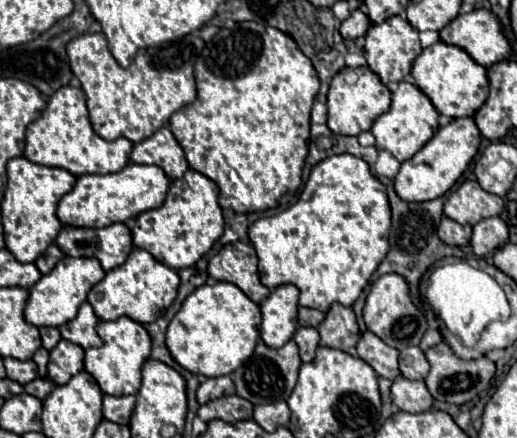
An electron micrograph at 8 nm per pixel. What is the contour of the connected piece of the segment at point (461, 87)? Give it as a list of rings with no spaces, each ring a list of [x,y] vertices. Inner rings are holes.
[[[443,41],[427,47],[415,59],[411,75],[417,87],[431,99],[435,109],[447,117],[471,117],[483,105],[489,93],[487,69],[469,57],[469,53],[457,45],[447,45]]]

